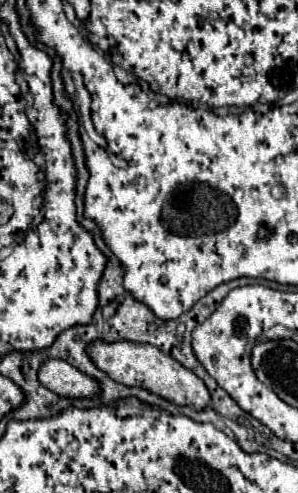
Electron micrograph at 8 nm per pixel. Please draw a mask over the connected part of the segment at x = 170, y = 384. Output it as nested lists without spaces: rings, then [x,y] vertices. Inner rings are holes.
[[[94,339],[86,347],[88,357],[94,361],[98,369],[102,369],[108,377],[122,385],[130,387],[144,387],[164,399],[170,399],[176,405],[192,405],[196,409],[204,409],[210,401],[210,393],[206,385],[186,367],[182,367],[176,359],[162,353],[158,347],[146,345],[146,343],[132,343],[132,341],[116,341],[108,343],[102,339]]]

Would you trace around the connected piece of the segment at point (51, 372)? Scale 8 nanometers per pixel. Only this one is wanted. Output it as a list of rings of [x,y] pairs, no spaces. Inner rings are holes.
[[[46,359],[40,365],[38,381],[50,391],[62,397],[74,397],[74,399],[94,397],[100,391],[98,381],[80,373],[76,367],[72,367],[62,359]]]

